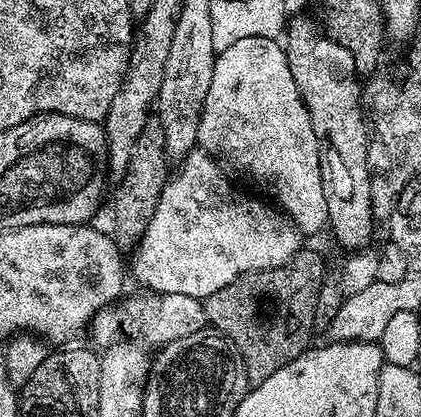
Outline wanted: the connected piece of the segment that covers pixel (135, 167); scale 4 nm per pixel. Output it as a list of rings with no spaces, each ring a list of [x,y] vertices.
[[[151,116],[140,131],[136,144],[132,144],[132,156],[128,160],[128,168],[117,183],[118,191],[114,194],[114,230],[113,237],[119,250],[130,252],[137,247],[144,236],[152,216],[156,212],[156,204],[162,195],[162,189],[172,173],[172,162],[166,153],[164,128],[156,116]]]

